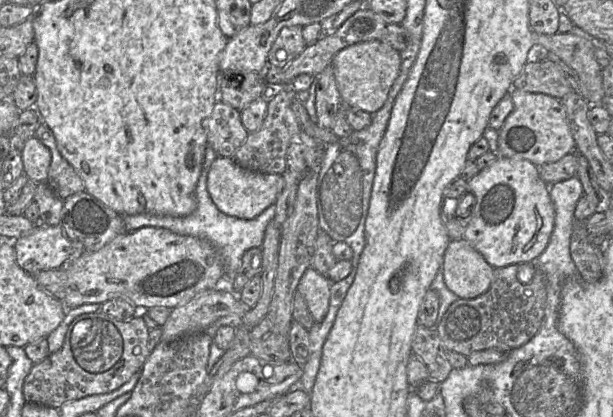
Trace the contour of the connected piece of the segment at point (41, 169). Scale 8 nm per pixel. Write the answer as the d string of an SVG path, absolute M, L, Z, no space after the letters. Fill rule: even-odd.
M38 138L26 139L21 151L24 173L36 183L46 182L51 163L51 153Z

